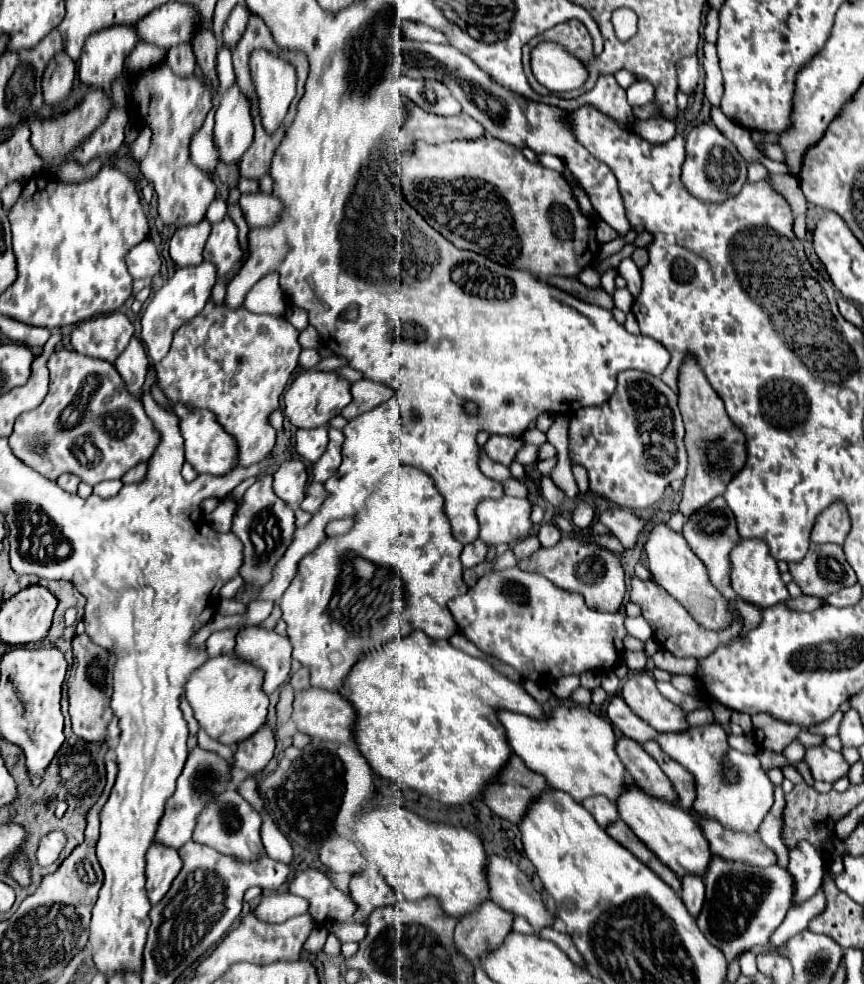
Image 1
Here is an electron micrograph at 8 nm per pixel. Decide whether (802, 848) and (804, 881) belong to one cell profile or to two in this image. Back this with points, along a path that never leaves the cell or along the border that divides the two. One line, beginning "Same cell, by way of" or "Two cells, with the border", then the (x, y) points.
Same cell, by way of (815, 873), (805, 884)

